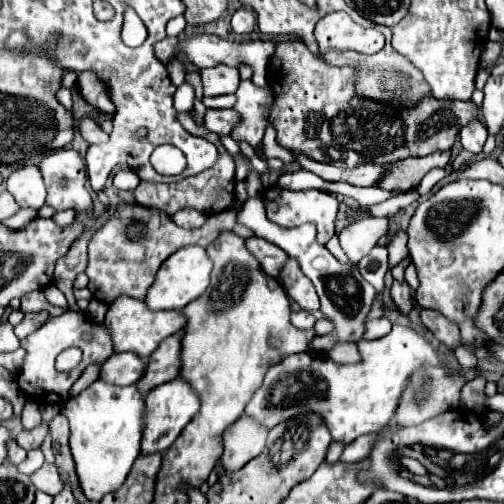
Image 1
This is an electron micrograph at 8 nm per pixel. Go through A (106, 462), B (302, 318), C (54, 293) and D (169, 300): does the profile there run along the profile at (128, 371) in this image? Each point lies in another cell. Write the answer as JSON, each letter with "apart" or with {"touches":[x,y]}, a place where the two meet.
{"A":{"touches":[115,383]},"B":"apart","C":"apart","D":"apart"}

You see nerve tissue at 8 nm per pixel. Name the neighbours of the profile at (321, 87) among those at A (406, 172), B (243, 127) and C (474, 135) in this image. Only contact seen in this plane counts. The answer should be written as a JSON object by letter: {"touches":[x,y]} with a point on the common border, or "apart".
{"A":{"touches":[421,156]},"B":{"touches":[273,102]},"C":{"touches":[465,124]}}

